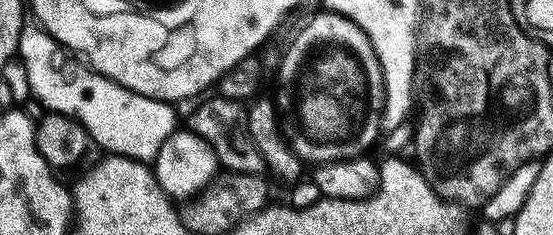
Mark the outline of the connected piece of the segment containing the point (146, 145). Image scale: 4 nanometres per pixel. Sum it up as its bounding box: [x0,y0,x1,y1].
[16,23,178,163]

